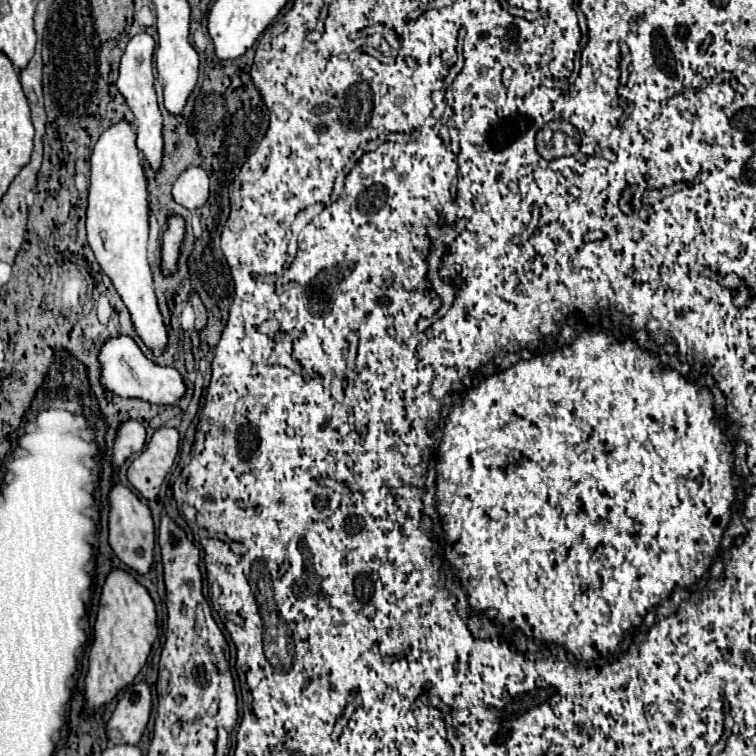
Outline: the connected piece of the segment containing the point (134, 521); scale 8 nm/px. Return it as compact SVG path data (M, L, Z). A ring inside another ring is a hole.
M117 481L109 493L109 501L111 501L111 511L109 511L111 549L127 567L137 571L139 575L149 573L149 569L153 567L153 549L155 549L155 527L153 527L149 507L145 503L141 503L137 499L137 495L131 493L131 489L123 487Z

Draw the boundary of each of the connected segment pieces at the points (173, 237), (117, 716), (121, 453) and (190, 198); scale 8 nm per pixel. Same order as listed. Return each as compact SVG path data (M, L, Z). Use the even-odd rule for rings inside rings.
M181 215L167 217L167 229L161 237L161 273L171 277L177 271L177 261L185 241L185 219Z
M147 683L129 685L119 699L109 723L107 723L107 737L111 743L131 743L137 745L149 715L151 715L151 689Z
M127 421L119 427L117 437L115 437L115 445L113 445L113 463L121 465L129 455L133 453L141 453L143 447L147 443L147 435L145 435L145 427L137 421Z
M201 167L185 169L173 185L173 199L185 209L203 207L209 199L209 177Z

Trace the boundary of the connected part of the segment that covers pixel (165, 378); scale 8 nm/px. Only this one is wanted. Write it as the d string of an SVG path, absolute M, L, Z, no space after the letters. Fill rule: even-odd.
M127 335L115 337L109 343L105 343L101 349L101 355L99 355L103 387L107 387L109 391L113 391L121 397L139 397L153 405L173 405L173 403L181 401L187 393L181 373L173 367L159 367L153 363L149 363L147 367L141 367L141 357L145 357L145 355L137 347L137 343Z

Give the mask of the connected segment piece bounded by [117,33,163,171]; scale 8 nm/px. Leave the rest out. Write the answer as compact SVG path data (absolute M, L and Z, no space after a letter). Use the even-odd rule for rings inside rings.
M147 33L135 35L121 59L121 69L119 69L119 79L117 79L117 89L125 97L129 109L135 115L135 131L137 131L137 147L143 153L145 161L149 161L151 169L159 171L163 163L163 137L161 137L161 111L157 105L155 89L153 89L153 47L155 41Z

